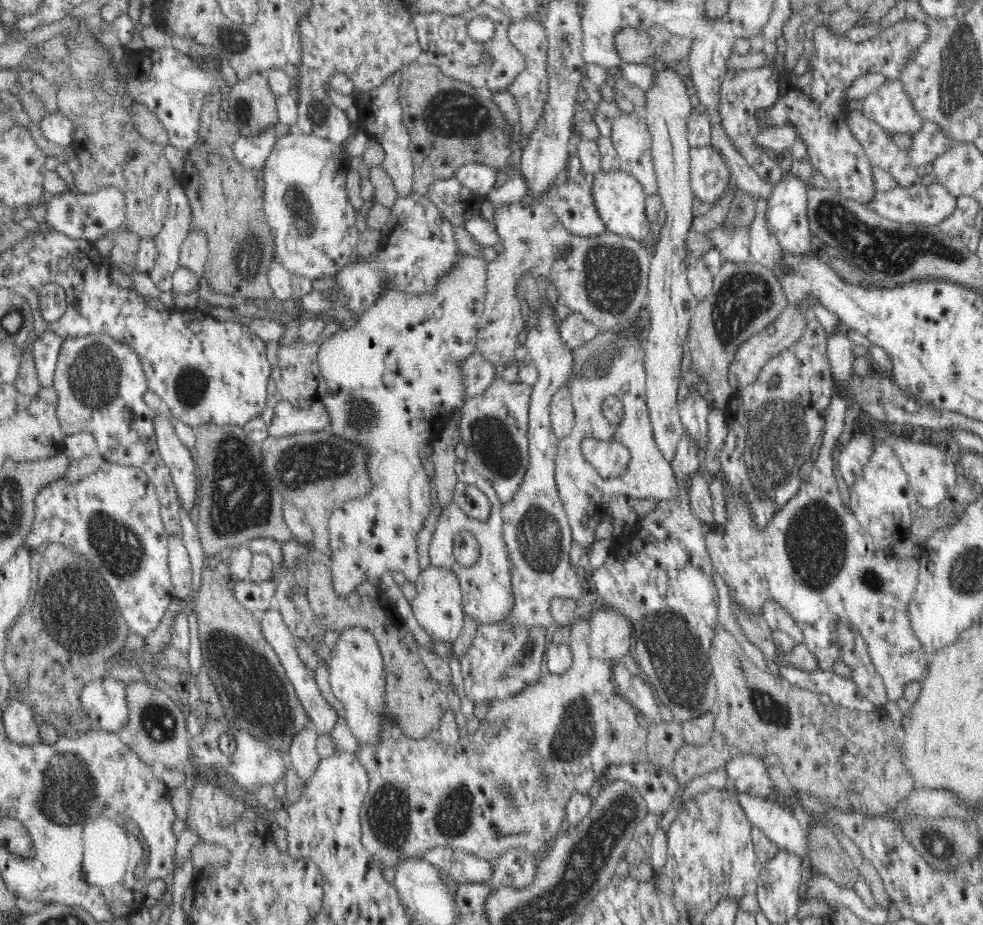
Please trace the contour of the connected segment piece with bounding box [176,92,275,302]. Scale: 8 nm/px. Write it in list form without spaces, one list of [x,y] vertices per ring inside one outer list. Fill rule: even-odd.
[[[222,92],[206,94],[206,108],[202,108],[202,120],[198,129],[195,145],[188,150],[188,158],[184,161],[182,174],[176,174],[176,183],[183,185],[192,211],[191,230],[207,234],[208,259],[205,261],[206,272],[200,276],[205,278],[209,287],[216,293],[229,293],[242,301],[254,299],[272,299],[274,291],[268,281],[268,268],[275,259],[274,235],[265,219],[263,196],[265,179],[263,169],[247,170],[240,164],[233,153],[233,144],[241,137],[240,130],[231,123],[225,123],[217,115]]]

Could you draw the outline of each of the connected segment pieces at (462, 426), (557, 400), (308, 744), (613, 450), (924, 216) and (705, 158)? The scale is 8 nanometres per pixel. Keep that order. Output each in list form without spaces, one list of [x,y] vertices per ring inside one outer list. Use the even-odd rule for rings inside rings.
[[[500,377],[479,395],[468,398],[460,408],[459,434],[466,447],[467,461],[474,470],[492,482],[498,498],[508,502],[529,466],[529,402],[533,388],[519,383],[510,384]]]
[[[562,387],[550,401],[551,425],[558,439],[566,438],[574,426],[575,414],[570,394],[569,388]]]
[[[312,727],[301,730],[294,736],[290,746],[290,756],[286,756],[291,766],[298,773],[300,780],[310,779],[316,771],[316,766],[321,762],[317,752],[317,731]]]
[[[585,438],[581,451],[602,478],[616,478],[630,462],[629,450],[620,442]]]
[[[921,182],[907,187],[897,187],[885,192],[876,192],[869,208],[881,217],[893,220],[900,225],[922,224],[925,226],[938,225],[955,209],[955,199],[951,199],[938,182],[924,185]]]
[[[712,146],[691,147],[689,155],[689,178],[694,198],[712,205],[729,188],[728,167]]]

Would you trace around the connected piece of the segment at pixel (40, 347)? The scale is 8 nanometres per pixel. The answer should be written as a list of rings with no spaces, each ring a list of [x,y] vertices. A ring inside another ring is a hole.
[[[46,331],[36,337],[33,343],[31,351],[38,372],[38,379],[43,388],[53,386],[53,378],[62,341],[62,337],[54,333],[54,331]]]

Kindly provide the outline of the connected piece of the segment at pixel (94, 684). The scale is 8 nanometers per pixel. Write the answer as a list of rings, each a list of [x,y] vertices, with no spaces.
[[[112,677],[90,681],[80,692],[79,699],[90,717],[90,730],[119,733],[129,720],[126,686]]]

